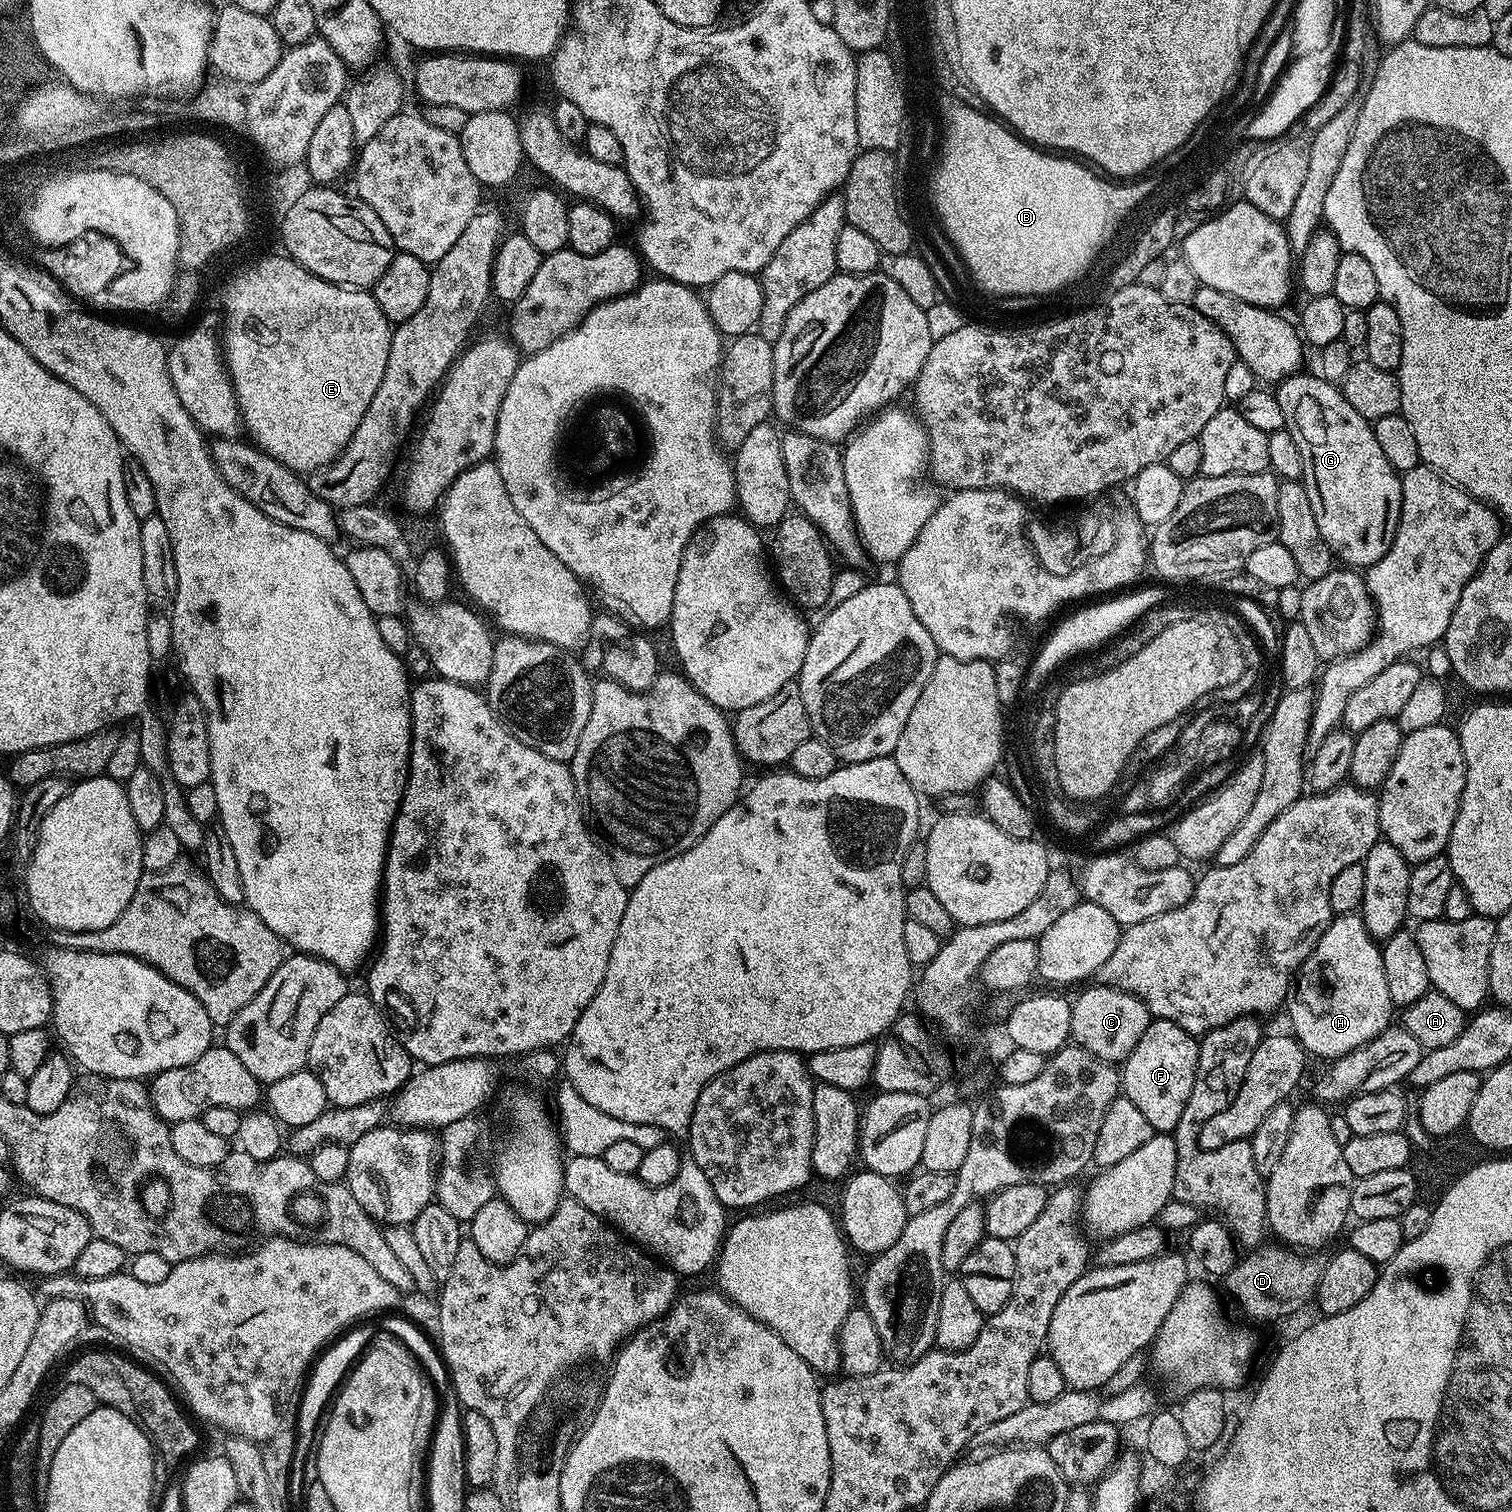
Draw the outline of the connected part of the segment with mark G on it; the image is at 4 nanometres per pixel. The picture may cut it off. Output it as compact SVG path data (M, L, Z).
M1319 374L1304 375L1287 376L1275 385L1278 406L1282 406L1284 427L1302 453L1302 483L1306 494L1310 494L1310 507L1314 509L1314 518L1318 521L1318 534L1322 534L1337 561L1353 569L1364 570L1390 550L1402 510L1401 473L1394 471L1390 462L1386 462L1378 446L1378 438L1374 438L1372 424L1362 418L1350 402L1346 402L1343 391Z

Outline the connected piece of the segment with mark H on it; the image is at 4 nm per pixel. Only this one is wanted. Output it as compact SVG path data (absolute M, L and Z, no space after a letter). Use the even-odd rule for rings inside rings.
M1336 914L1326 926L1322 938L1314 950L1302 962L1294 977L1290 995L1286 1001L1286 1013L1292 1019L1294 1033L1305 1053L1335 1058L1345 1056L1364 1047L1393 1023L1394 1005L1390 990L1386 990L1386 970L1382 970L1382 948L1373 940L1364 919L1359 914Z

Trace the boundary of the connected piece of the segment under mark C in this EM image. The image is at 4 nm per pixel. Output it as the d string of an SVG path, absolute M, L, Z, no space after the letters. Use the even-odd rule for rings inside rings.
M1097 983L1095 987L1085 987L1085 992L1072 1000L1071 1039L1099 1060L1123 1062L1128 1059L1134 1046L1138 1046L1138 1038L1146 1034L1150 1013L1147 1006L1132 992L1124 992L1121 988L1111 988L1108 984L1101 983Z

